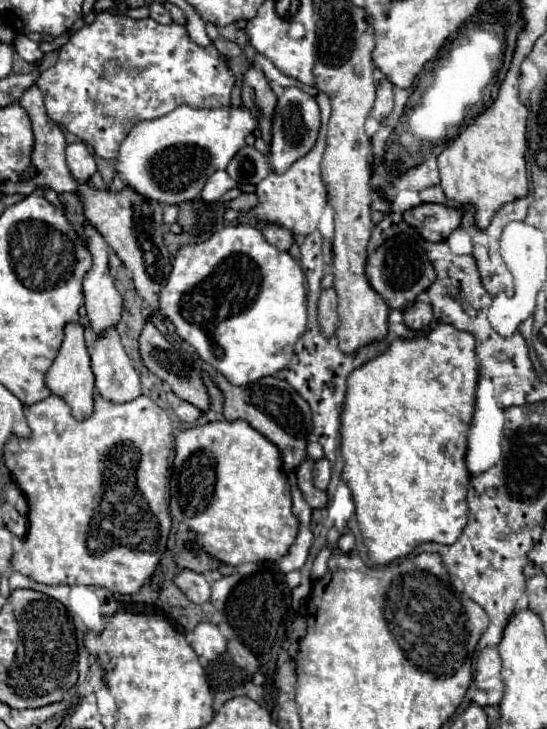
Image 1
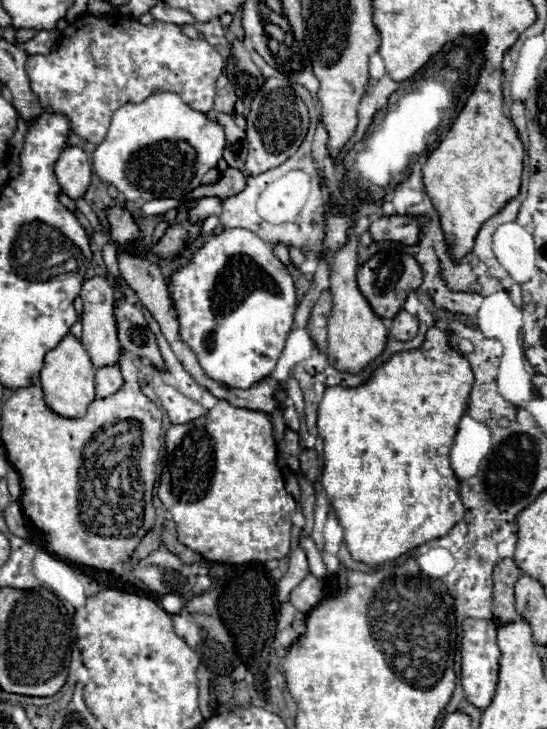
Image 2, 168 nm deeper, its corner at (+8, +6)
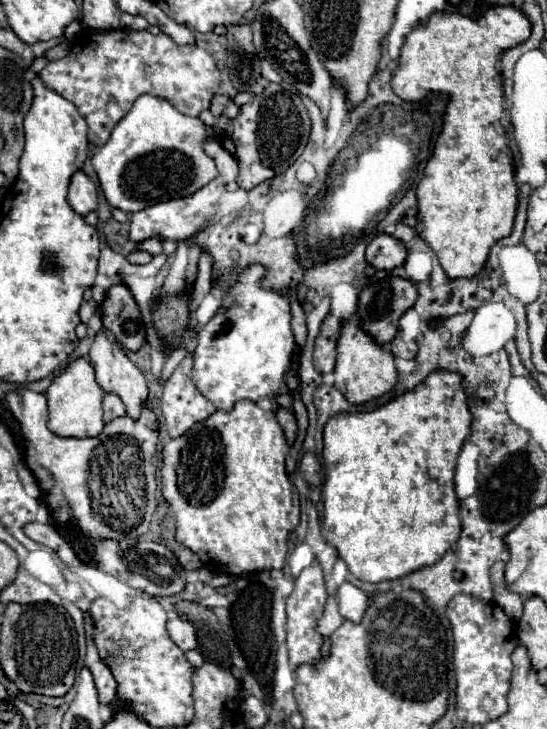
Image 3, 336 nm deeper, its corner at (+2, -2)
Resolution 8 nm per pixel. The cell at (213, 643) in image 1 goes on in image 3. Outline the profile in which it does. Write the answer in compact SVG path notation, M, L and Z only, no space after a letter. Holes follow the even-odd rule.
M182 618L168 620L168 634L170 634L172 642L184 652L194 650L198 646L196 630L194 630L192 624L188 624L188 620L182 620Z

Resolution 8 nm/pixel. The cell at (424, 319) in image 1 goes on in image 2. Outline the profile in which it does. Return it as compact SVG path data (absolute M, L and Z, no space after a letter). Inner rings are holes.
M400 310L398 316L392 320L392 328L390 328L392 338L406 342L412 340L416 332L418 332L418 318L410 316L406 310Z

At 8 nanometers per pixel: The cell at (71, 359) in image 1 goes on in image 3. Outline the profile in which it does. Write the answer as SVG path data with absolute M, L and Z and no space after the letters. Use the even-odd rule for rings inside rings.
M86 358L72 360L60 374L54 376L52 384L46 390L48 410L50 410L48 428L58 436L74 436L74 438L98 436L104 428L102 396L104 396L104 390L94 380L92 364Z

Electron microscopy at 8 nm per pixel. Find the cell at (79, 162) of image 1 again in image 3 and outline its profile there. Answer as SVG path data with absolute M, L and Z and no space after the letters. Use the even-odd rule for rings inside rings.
M78 170L72 176L70 188L68 188L68 202L80 216L86 216L88 212L96 210L98 192L96 192L94 182L90 180L90 176L84 170Z

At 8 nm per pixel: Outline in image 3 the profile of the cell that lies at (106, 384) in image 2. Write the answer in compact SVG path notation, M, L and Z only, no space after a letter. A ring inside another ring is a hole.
M106 392L104 394L104 420L112 420L112 418L118 418L118 416L124 416L126 414L126 408L124 408L124 402L112 394L112 392Z

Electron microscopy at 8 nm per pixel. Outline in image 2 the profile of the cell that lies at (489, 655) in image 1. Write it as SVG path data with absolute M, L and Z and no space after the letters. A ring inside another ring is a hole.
M466 618L462 622L462 646L460 646L462 662L460 662L460 682L466 694L466 700L474 704L476 708L484 710L496 692L498 684L498 658L500 650L496 646L496 626L492 620L478 620L478 618Z

